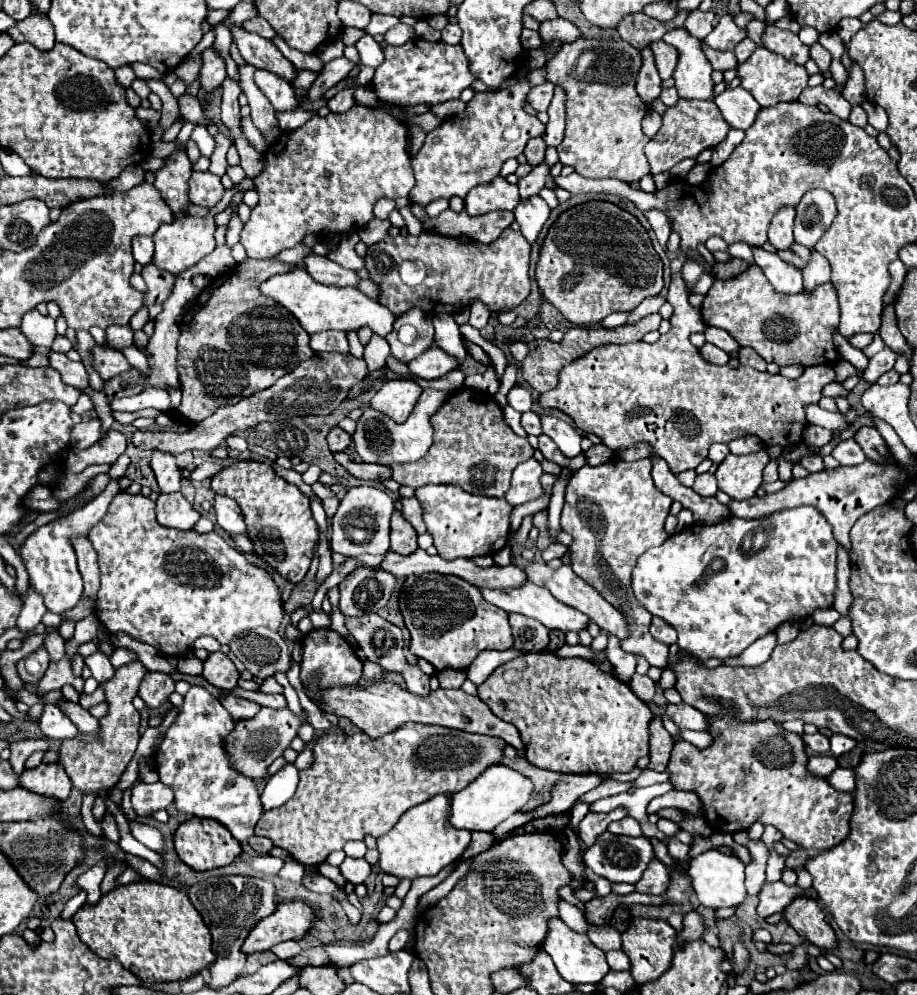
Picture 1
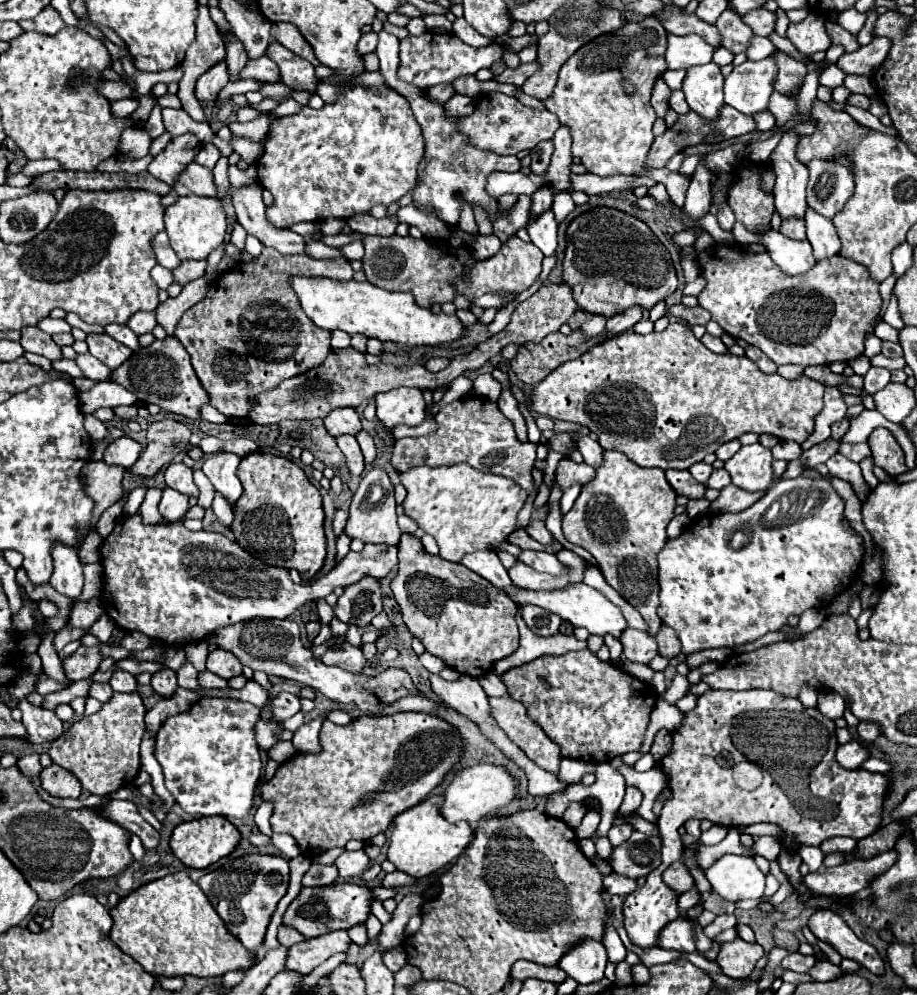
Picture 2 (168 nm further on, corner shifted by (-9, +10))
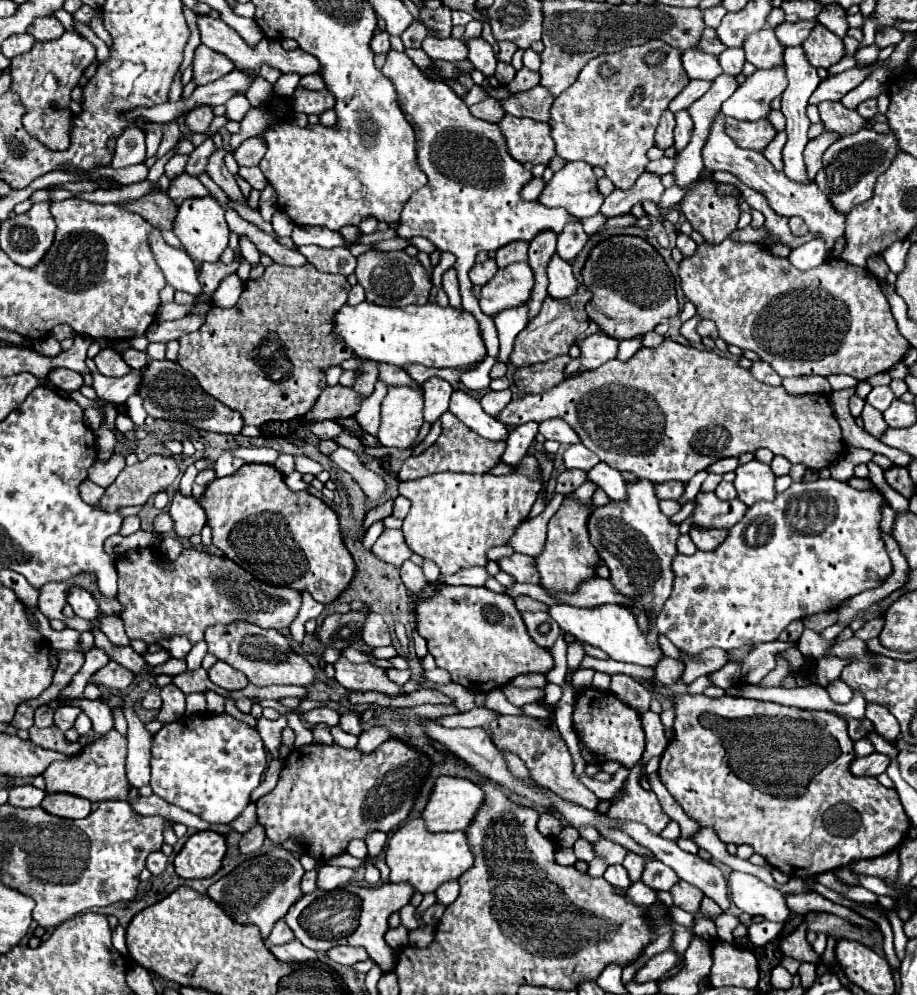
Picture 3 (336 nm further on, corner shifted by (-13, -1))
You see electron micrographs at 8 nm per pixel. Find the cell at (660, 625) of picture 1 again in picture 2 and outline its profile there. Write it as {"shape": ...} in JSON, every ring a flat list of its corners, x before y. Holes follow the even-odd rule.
{"shape":[[662,626,660,632,656,634,656,642,658,642,658,654,664,658,672,660,680,654,680,640,678,640,678,636,674,636,672,628]]}

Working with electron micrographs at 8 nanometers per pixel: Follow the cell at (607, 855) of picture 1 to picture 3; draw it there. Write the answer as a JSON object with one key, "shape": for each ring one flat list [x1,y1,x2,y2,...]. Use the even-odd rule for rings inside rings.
{"shape":[[644,857,644,871,642,871,642,883,658,889,658,891,670,891,670,887,678,881,678,875,674,873,674,869,666,867,662,861,648,859]]}

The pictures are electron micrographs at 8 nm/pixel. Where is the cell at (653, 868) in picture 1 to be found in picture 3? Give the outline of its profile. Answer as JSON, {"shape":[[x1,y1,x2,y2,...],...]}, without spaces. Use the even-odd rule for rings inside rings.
{"shape":[[678,881,670,889,670,895,674,899,674,905,688,911,688,913,696,913,700,909,700,901,704,897,700,889,694,889,690,883,684,883,684,881]]}

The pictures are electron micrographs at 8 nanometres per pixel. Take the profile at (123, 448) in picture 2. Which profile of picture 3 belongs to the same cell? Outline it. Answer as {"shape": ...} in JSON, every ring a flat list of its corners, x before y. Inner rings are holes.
{"shape":[[114,453,108,461,96,461,94,467,90,467,88,479,94,481,100,487,108,487,114,483,114,479,120,475,120,471,126,467,124,455]]}

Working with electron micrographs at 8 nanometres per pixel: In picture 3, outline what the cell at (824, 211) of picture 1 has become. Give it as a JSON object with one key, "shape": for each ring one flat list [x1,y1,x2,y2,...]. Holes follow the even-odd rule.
{"shape":[[862,129,854,135,846,135,832,143,822,157,822,169,814,177,814,183,828,195,832,207,838,213,848,213,852,207,856,207,862,201,868,201,874,195,874,183,876,177,886,171,898,153,898,141,892,133,880,135,872,129]]}

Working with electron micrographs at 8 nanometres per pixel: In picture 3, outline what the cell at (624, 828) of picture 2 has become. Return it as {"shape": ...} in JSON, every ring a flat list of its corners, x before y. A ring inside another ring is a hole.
{"shape":[[628,851,628,855,626,855,626,859,624,859,622,865,626,867,626,871,628,871,628,875,630,875,632,881,640,881,640,875,642,875,642,869,644,869,644,861,642,861,640,855]]}

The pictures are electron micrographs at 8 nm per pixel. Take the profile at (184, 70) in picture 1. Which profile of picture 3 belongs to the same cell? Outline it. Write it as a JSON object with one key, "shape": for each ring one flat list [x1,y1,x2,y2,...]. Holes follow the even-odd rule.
{"shape":[[174,155,174,157,166,163,164,175,166,175,168,179,176,179,178,175,182,175,182,173,184,173,188,159,190,159,190,155]]}

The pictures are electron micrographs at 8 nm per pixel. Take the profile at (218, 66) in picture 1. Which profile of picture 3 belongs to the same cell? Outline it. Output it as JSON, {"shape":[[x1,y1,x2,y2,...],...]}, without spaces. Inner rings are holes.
{"shape":[[202,105,202,107,194,107,194,109,186,115,186,125,188,125,192,131,196,131,196,133,204,133,204,131,208,131,212,119,214,119,212,107]]}

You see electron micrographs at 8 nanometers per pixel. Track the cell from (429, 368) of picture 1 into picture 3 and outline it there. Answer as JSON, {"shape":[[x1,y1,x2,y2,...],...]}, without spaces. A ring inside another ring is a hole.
{"shape":[[430,377,424,385,424,419,434,423,446,409,452,395,452,385,442,377]]}

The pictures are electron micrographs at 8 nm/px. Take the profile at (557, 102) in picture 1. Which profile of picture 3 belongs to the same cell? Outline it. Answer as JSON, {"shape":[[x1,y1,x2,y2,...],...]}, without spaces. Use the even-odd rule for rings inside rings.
{"shape":[[566,161,542,189,538,201,546,207,562,207,584,219,600,211,604,197,596,187,596,175,586,161]]}

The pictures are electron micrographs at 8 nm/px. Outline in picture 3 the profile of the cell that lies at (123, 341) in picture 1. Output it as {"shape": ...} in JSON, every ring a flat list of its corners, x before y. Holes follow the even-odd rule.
{"shape":[[192,315,192,317,182,317,182,319,176,319,176,321,162,321,162,319,156,319,148,331,146,331,146,339,150,343,168,343,172,339,180,339,184,333,192,333,196,331,202,321,204,321,204,315]]}

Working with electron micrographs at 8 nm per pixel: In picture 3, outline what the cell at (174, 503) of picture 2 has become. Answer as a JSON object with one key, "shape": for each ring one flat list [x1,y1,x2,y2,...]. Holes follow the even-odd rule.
{"shape":[[162,511,156,519,154,519,154,531,158,533,170,533,174,529,174,521,170,519,168,511]]}

